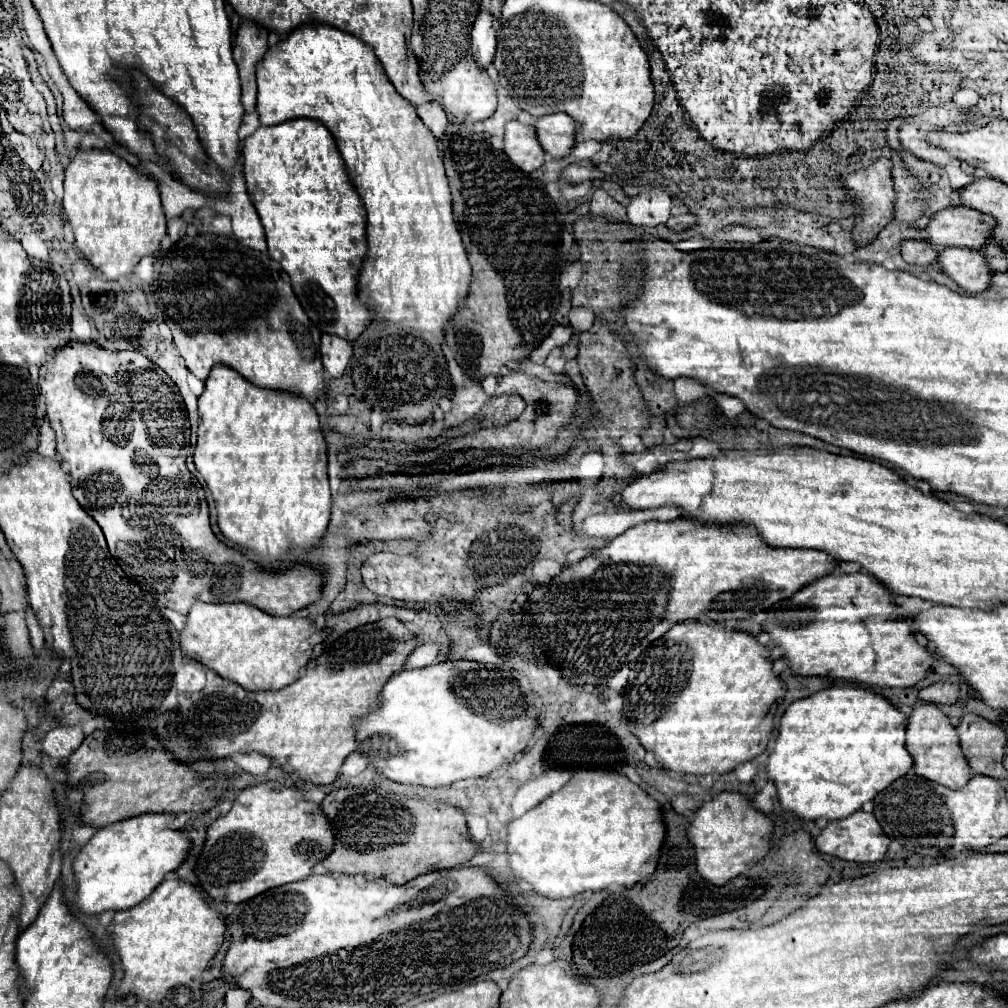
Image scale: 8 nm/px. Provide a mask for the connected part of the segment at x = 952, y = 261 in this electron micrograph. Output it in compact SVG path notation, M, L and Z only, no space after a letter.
M944 248L938 256L938 266L966 292L978 294L990 286L992 270L980 250Z

